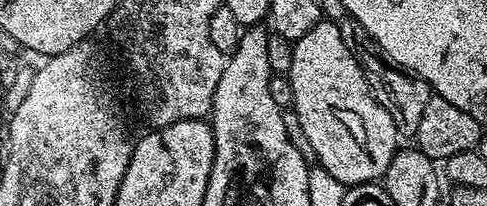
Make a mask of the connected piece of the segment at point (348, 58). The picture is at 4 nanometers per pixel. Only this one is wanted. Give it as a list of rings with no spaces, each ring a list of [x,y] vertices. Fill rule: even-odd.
[[[336,21],[315,24],[311,32],[302,39],[293,42],[293,59],[287,75],[293,89],[293,109],[299,116],[299,124],[303,124],[303,132],[307,132],[307,140],[315,148],[317,162],[335,180],[339,180],[347,188],[358,186],[364,182],[377,182],[384,179],[387,164],[397,155],[399,135],[395,128],[395,120],[387,113],[387,108],[379,104],[373,95],[373,87],[357,57],[347,48],[343,40],[343,32]]]

